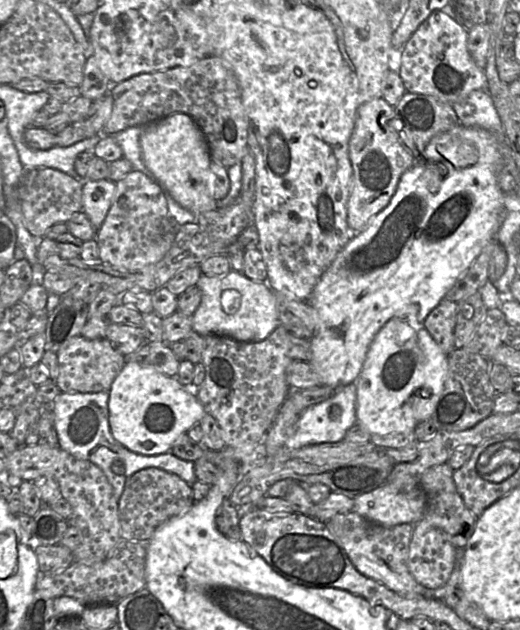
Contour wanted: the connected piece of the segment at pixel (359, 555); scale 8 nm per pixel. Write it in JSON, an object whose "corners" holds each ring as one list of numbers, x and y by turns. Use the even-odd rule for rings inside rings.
{"corners":[[356,512,337,515,326,525,345,550,353,566,364,576,400,594,428,595,428,591,432,591,419,584,408,569,409,545,414,525,399,524,384,527]]}

